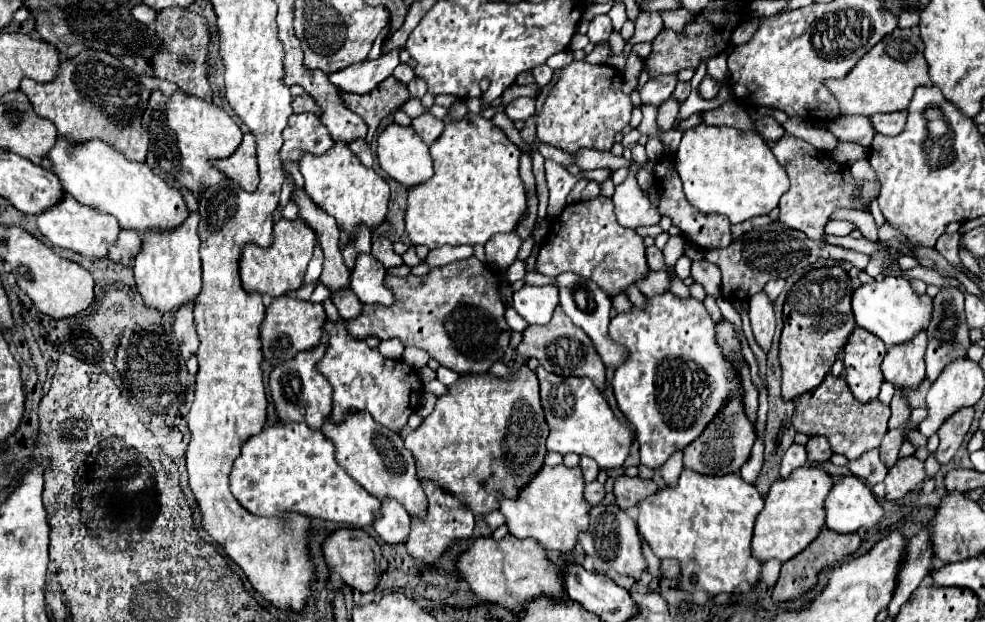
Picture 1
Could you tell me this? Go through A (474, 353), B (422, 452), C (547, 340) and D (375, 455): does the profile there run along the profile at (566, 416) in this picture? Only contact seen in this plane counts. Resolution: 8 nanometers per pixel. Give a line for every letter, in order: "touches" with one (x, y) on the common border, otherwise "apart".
A: apart
B: touches (542, 410)
C: touches (570, 376)
D: apart

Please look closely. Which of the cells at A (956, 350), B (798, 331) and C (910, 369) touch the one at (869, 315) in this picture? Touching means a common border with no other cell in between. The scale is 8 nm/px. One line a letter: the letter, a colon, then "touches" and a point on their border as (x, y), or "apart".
A: touches (930, 315)
B: touches (851, 309)
C: touches (908, 341)

